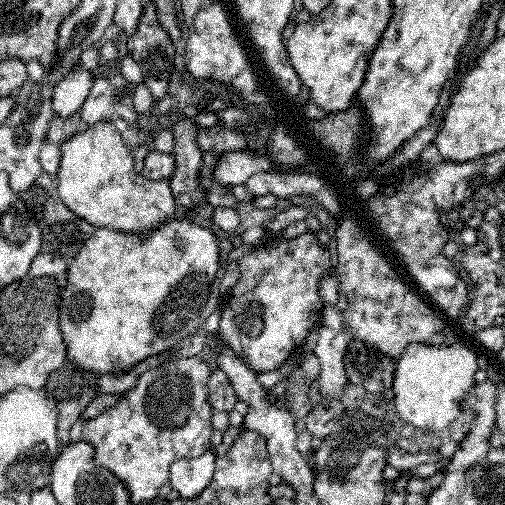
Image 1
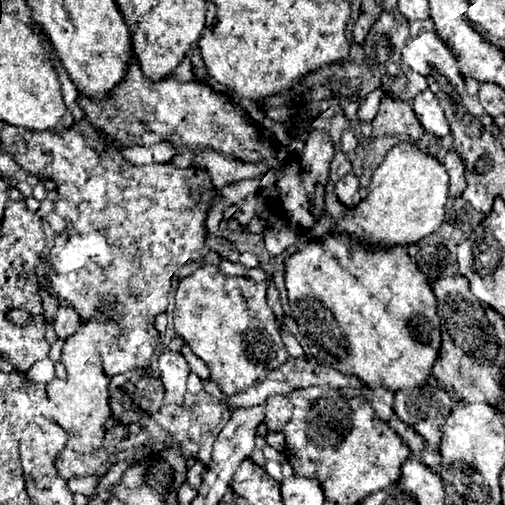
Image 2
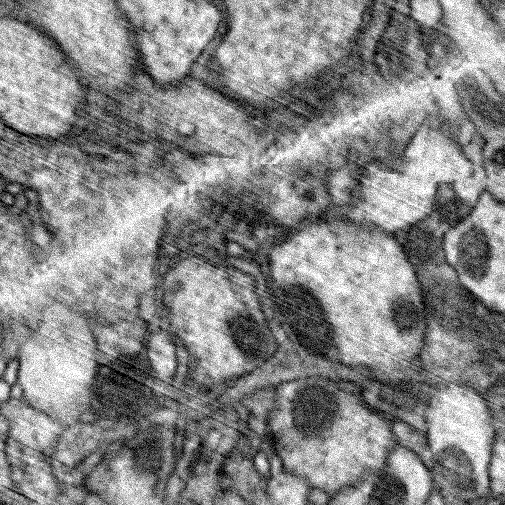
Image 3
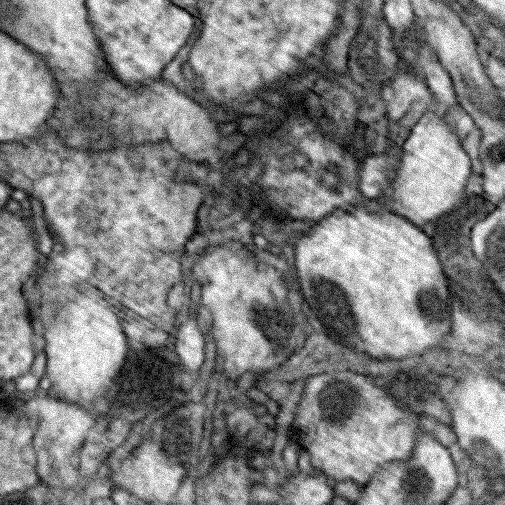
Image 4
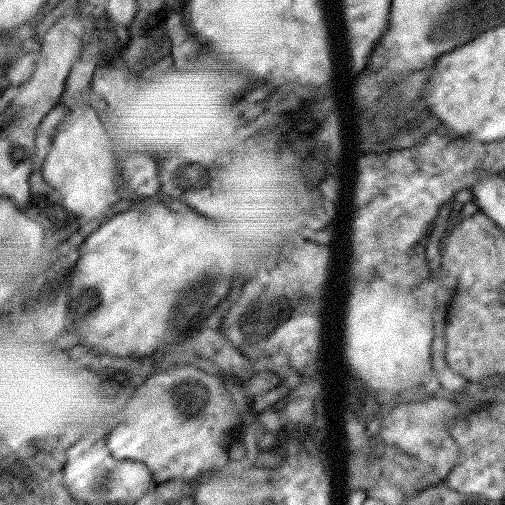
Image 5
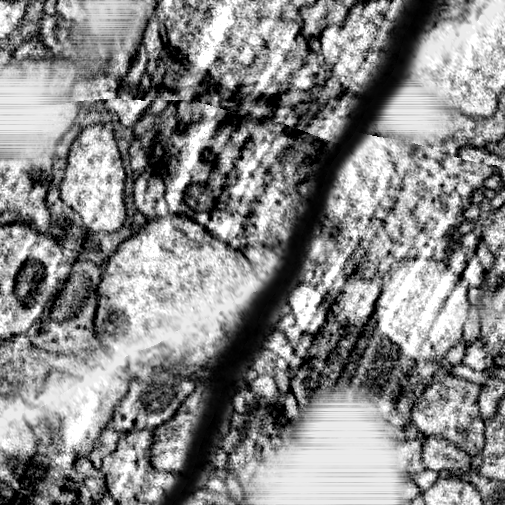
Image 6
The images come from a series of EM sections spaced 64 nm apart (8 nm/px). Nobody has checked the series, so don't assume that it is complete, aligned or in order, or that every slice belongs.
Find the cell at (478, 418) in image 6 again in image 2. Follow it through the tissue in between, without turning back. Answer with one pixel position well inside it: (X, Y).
(39, 440)

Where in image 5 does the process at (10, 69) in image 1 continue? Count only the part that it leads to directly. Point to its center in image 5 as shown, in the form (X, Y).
(21, 69)

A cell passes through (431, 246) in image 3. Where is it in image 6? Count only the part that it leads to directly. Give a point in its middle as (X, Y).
(68, 228)

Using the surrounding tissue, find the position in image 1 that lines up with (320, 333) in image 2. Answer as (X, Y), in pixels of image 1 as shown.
(187, 305)

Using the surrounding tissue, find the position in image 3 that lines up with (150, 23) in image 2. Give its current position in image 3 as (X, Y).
(161, 32)

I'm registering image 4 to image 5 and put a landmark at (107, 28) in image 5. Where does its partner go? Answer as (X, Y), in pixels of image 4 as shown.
(412, 29)

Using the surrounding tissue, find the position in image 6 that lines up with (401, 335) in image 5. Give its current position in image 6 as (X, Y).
(437, 316)

